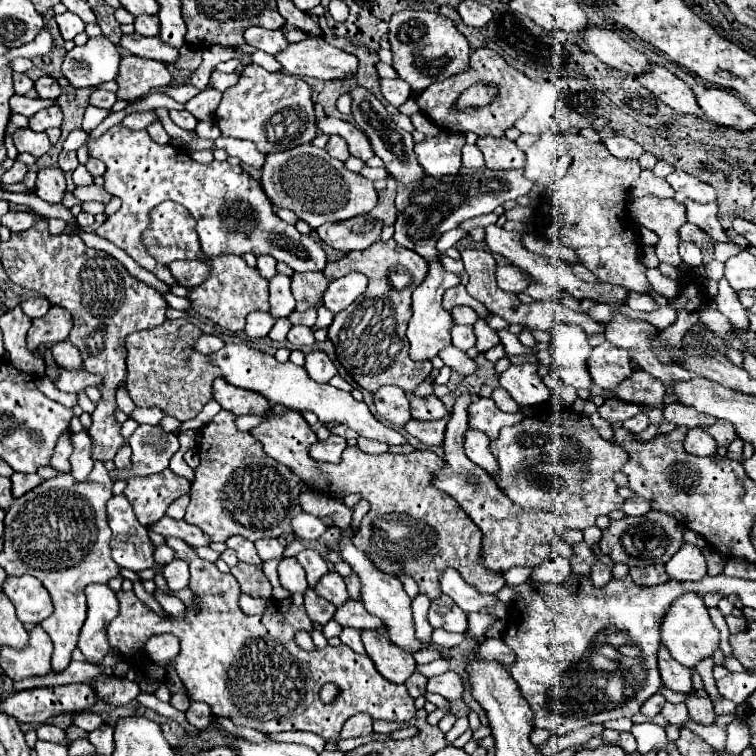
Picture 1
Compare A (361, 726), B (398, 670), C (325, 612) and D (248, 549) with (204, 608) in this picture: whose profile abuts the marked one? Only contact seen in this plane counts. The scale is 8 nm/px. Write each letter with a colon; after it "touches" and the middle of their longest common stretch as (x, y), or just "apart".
A: touches (351, 716)
B: touches (380, 672)
C: touches (307, 614)
D: apart

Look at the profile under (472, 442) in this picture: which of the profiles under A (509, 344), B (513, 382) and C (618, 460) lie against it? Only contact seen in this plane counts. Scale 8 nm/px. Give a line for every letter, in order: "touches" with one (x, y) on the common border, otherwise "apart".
A: apart
B: apart
C: touches (495, 458)

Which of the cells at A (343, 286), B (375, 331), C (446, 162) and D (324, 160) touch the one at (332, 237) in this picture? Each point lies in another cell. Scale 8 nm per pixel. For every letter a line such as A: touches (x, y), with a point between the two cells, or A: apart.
A: apart
B: touches (363, 249)
C: apart
D: touches (342, 220)

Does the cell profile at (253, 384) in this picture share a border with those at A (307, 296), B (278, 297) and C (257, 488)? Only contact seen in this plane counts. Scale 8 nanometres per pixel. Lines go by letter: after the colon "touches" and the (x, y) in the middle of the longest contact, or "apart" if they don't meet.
A: apart
B: apart
C: apart

